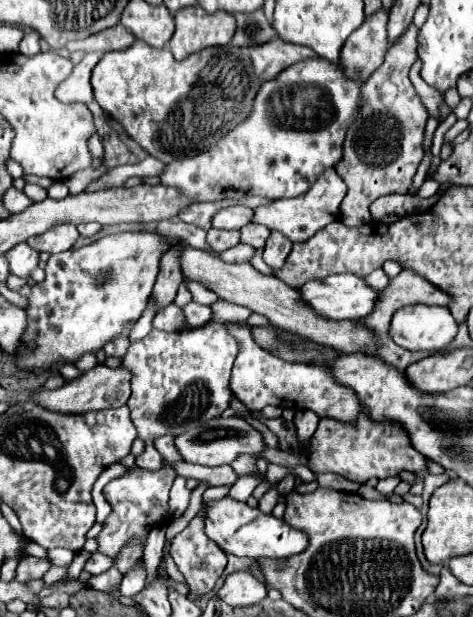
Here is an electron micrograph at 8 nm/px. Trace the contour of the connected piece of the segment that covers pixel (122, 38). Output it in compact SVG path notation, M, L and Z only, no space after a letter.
M118 23L116 27L110 27L108 31L100 31L100 35L92 35L88 39L68 43L66 51L68 53L74 53L74 51L84 51L84 53L90 53L90 51L98 51L98 53L122 51L122 49L128 49L134 41L136 41L134 35L124 25Z

